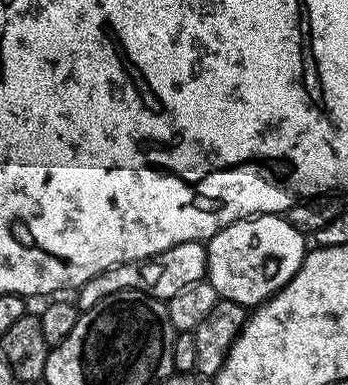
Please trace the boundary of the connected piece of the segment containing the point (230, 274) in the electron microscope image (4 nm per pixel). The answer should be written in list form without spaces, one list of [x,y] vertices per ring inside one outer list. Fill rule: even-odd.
[[[264,213],[257,217],[247,217],[224,227],[205,242],[208,255],[206,277],[216,287],[223,301],[240,303],[247,307],[257,307],[269,297],[279,293],[300,271],[302,261],[308,252],[307,234],[296,231],[285,216]]]

